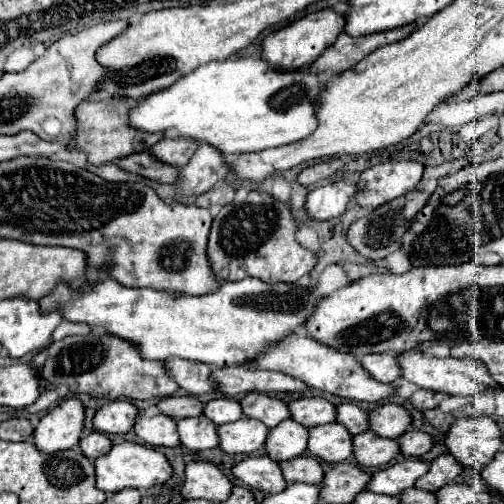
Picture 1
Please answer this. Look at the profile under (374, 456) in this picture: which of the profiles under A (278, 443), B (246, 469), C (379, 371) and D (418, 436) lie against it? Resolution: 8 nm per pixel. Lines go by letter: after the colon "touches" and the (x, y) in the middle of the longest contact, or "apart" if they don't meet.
A: apart
B: apart
C: apart
D: touches (399, 446)

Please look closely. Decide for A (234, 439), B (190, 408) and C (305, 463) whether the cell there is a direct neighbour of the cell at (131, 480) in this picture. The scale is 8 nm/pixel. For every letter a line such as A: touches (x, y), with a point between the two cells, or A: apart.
A: apart
B: apart
C: apart

